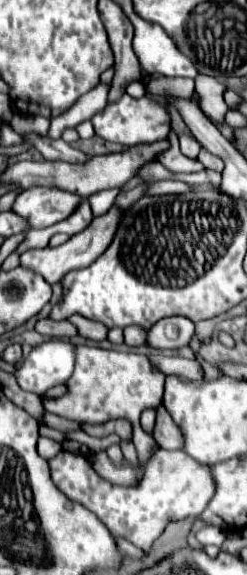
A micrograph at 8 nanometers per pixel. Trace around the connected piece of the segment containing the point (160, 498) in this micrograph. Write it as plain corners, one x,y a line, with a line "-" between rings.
66,450
50,460
50,470
60,492
94,512
112,536
122,536
142,550
150,548
168,522
200,516
216,492
212,468
196,462
182,450
158,450
148,460
146,474
138,486
112,486
94,472
88,458
74,456

